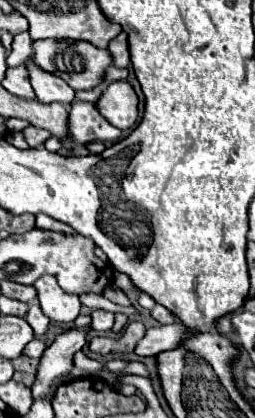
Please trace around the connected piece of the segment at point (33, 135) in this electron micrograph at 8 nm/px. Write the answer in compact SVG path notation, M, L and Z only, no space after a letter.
M27 127L27 129L23 129L23 135L25 135L25 141L29 143L29 147L41 147L49 137L51 137L51 133L49 131L45 131L45 129L39 129L39 127Z

